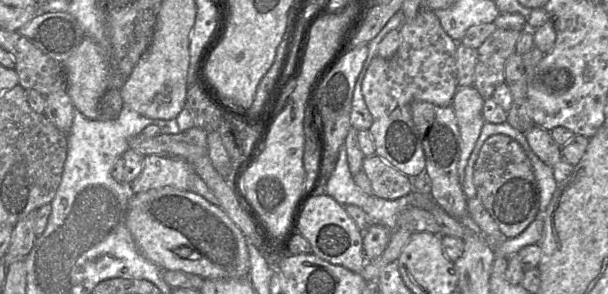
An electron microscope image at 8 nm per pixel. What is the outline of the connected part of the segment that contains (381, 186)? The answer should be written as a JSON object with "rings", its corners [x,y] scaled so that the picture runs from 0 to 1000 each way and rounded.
{"rings":[[[618,524],[599,537],[595,582],[610,622],[612,663],[618,670],[650,680],[678,650],[676,605]]]}

